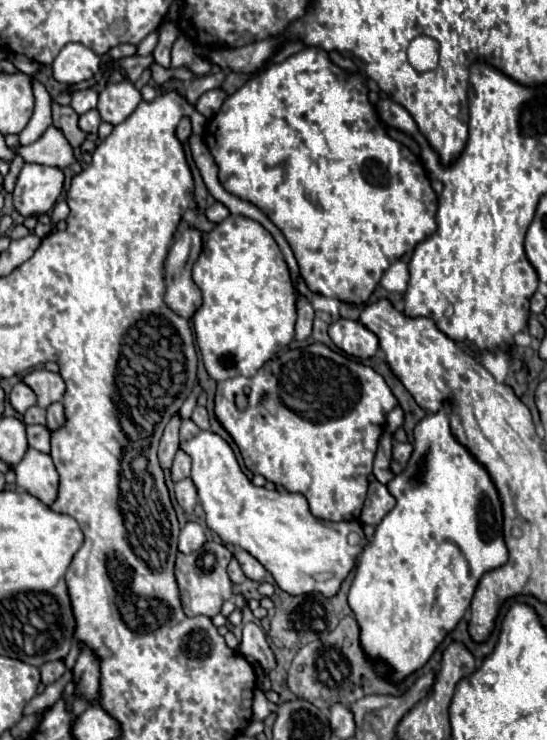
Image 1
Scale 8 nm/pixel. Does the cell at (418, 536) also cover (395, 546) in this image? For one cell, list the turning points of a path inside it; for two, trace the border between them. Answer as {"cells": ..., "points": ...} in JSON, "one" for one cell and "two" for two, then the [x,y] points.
{"cells":"one","points":[[406,546]]}

